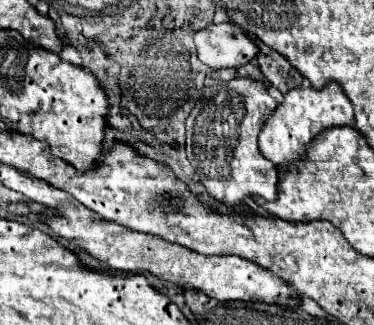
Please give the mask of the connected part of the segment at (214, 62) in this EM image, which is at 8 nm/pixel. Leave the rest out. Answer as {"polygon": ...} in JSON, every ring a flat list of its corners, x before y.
{"polygon":[[212,23,196,33,194,43,198,47,198,59,212,69,240,67,258,55,258,45,234,23]]}

